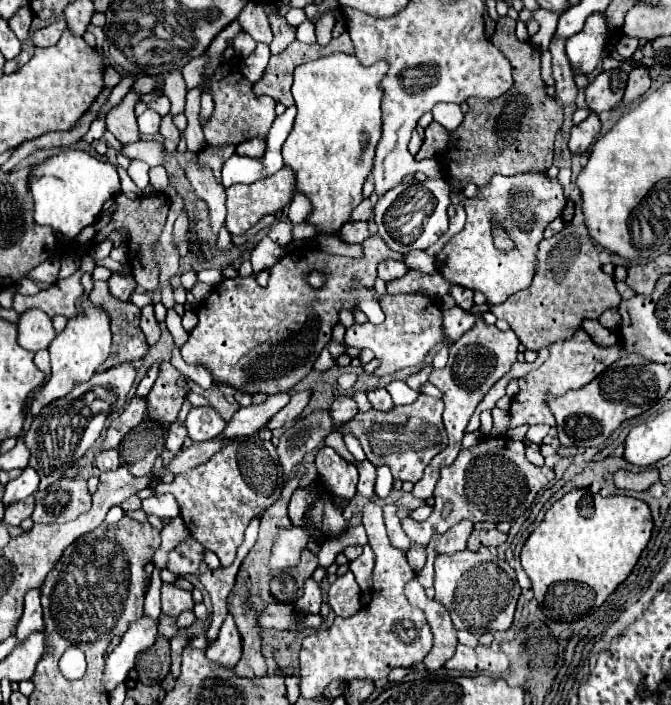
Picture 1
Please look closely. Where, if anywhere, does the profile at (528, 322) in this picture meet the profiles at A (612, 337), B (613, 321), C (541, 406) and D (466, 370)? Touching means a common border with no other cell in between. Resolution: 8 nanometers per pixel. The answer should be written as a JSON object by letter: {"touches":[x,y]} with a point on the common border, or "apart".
{"A":{"touches":[588,319]},"B":{"touches":[607,309]},"C":{"touches":[565,339]},"D":{"touches":[515,334]}}

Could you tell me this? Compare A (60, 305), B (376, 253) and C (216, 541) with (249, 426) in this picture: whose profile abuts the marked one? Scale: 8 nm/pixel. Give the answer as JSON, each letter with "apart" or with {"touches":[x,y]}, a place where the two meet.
{"A":"apart","B":{"touches":[278,392]},"C":{"touches":[243,437]}}

